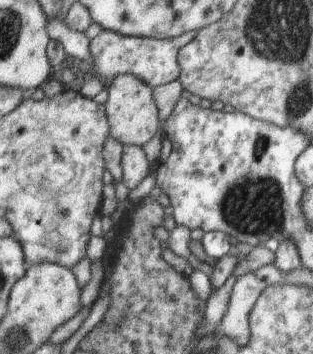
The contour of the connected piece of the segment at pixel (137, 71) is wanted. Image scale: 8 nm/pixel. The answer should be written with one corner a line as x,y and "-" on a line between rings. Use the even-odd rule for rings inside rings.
102,30
95,39
90,41
89,52
92,58
90,64
85,65
88,71
101,79
112,80
116,76
130,74
153,85
155,88
172,83
180,75
178,65
179,51
190,44
198,35
197,32
186,32
183,36
172,39
157,39
134,36
123,36
108,30

